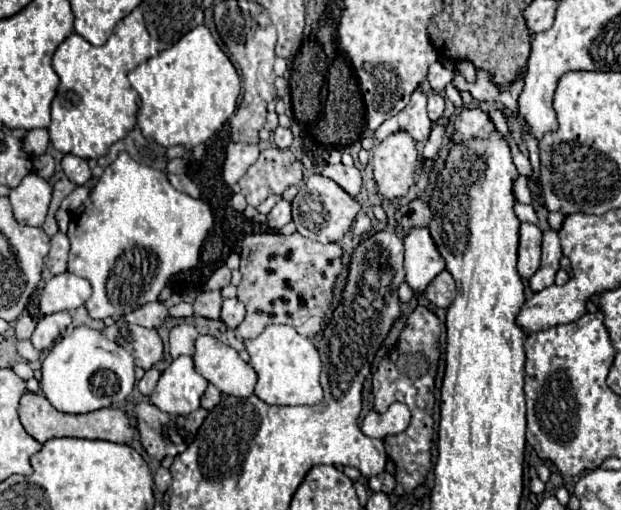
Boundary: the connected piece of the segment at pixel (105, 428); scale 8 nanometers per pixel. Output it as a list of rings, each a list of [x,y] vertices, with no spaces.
[[[26,391],[20,399],[18,415],[24,429],[38,443],[46,443],[52,437],[82,437],[82,439],[104,439],[112,443],[132,443],[132,429],[130,429],[128,415],[122,409],[114,409],[114,407],[106,407],[106,409],[98,409],[98,411],[82,413],[82,415],[68,415],[54,409],[42,393]]]

